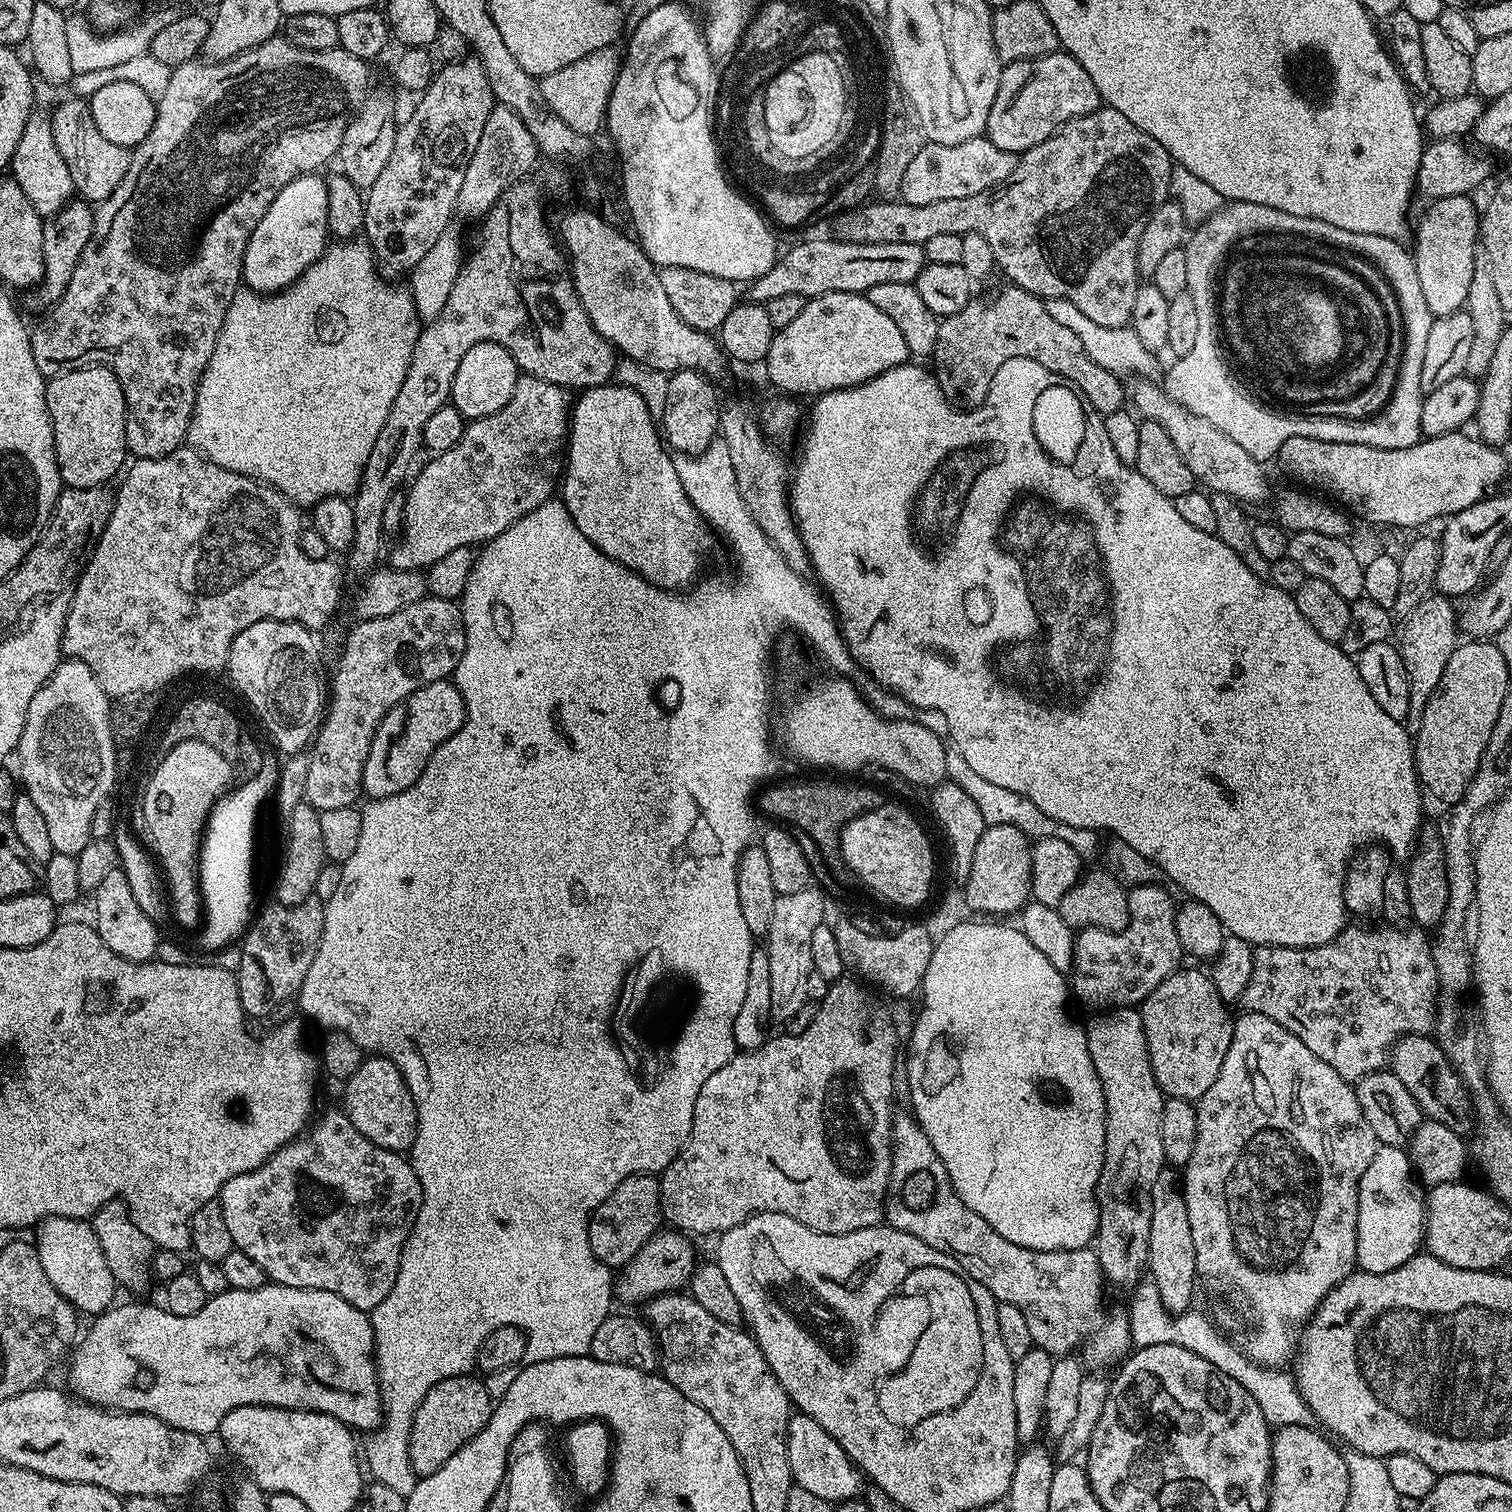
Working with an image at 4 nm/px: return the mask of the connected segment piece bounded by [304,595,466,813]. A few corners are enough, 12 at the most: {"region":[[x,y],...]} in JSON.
{"region":[[459,603],[361,619],[307,753],[319,813],[361,799],[382,718],[449,679]]}

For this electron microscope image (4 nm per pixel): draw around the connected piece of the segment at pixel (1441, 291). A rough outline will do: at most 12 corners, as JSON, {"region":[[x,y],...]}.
{"region":[[1465,194],[1431,201],[1416,228],[1433,317],[1468,302],[1482,219]]}

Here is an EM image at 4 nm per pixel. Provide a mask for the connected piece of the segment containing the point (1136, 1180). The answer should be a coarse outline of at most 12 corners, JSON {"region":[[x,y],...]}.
{"region":[[1142,1018],[1086,1024],[1106,1102],[1094,1251],[1109,1285],[1145,1275],[1166,1167],[1164,1091]]}

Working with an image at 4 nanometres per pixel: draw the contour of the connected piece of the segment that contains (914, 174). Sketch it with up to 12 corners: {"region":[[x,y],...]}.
{"region":[[987,135],[928,142],[898,196],[930,206],[1001,184],[1015,152]]}

